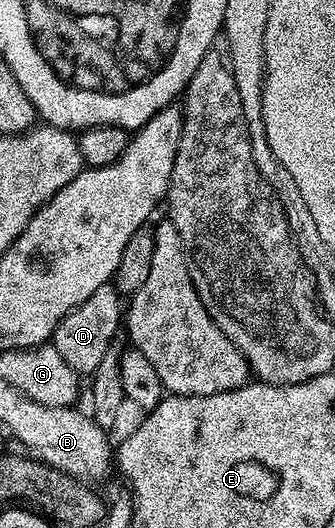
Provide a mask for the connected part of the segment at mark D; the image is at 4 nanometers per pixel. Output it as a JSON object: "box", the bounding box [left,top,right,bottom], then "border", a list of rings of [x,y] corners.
{"box":[51,282,123,377],"border":[[[107,282],[99,285],[99,289],[95,289],[87,301],[83,301],[83,305],[67,313],[67,317],[57,323],[51,344],[79,376],[89,377],[99,368],[99,361],[106,356],[110,343],[118,338],[116,335],[120,327],[122,330],[123,296],[117,292],[112,282]]]}

